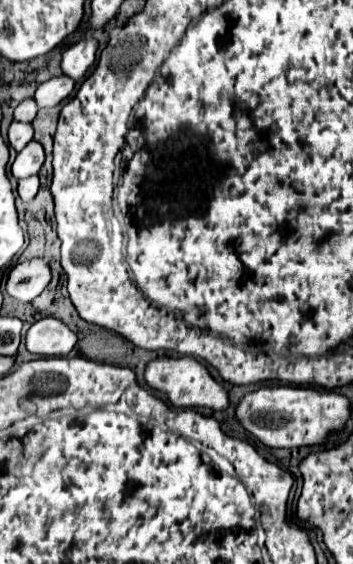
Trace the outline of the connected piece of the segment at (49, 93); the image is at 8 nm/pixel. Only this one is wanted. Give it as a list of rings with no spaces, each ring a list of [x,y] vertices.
[[[59,75],[37,87],[35,101],[39,107],[55,107],[61,101],[65,101],[73,89],[75,89],[75,81],[67,75]]]

